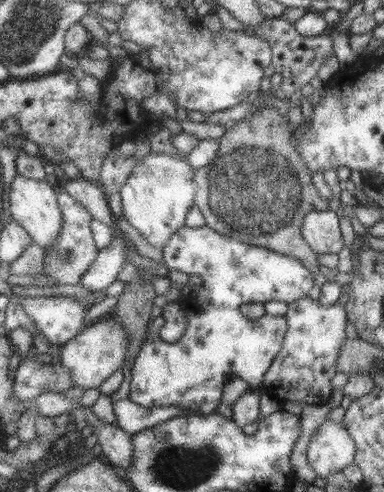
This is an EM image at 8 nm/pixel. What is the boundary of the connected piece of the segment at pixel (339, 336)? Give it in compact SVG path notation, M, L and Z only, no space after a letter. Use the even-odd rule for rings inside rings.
M307 296L289 302L284 316L287 329L281 349L258 388L278 399L296 401L301 407L325 404L333 391L331 378L337 372L337 356L345 341L345 308L338 302L321 305Z

